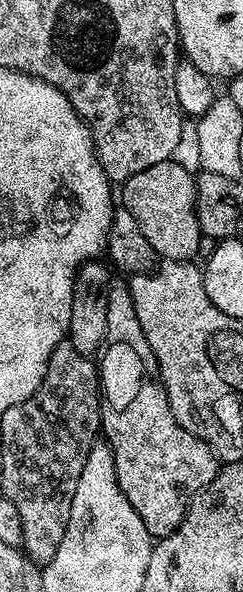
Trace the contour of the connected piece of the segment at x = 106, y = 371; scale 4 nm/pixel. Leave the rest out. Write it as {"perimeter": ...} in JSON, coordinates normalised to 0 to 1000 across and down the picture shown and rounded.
{"perimeter":[[[494,470],[465,471],[444,481],[436,571],[403,601],[403,633],[420,664],[412,720],[424,742],[469,767],[486,821],[502,834],[519,834],[535,855],[551,855],[568,875],[601,882],[601,895],[630,909],[695,905],[749,882],[794,838],[889,806],[897,772],[844,743],[770,730],[716,706],[675,647],[658,644],[658,620],[634,605],[634,591],[617,591],[601,564],[584,564],[584,544],[568,544],[523,478]]]}

